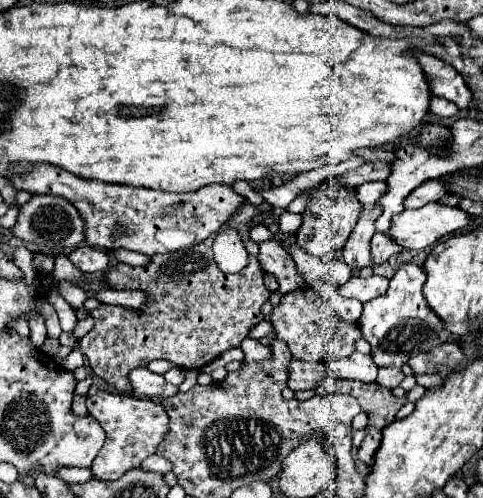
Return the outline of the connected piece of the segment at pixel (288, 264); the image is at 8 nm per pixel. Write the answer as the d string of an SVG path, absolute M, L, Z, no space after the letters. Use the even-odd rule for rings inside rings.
M275 239L261 242L259 263L265 273L271 273L277 277L279 289L283 295L305 285L305 281L299 277L299 273L295 269L295 261L289 257L289 253Z

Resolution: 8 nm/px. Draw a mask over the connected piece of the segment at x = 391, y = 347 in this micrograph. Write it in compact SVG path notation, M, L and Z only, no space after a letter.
M405 263L389 279L387 293L363 305L359 327L361 327L363 339L371 345L371 357L377 365L401 367L409 361L409 357L431 351L433 347L449 339L449 331L445 331L441 319L433 311L429 311L429 305L425 303L425 297L421 291L425 285L425 279L427 275L423 267L415 263Z

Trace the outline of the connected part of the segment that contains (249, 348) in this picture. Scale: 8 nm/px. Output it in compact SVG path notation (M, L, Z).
M245 339L241 343L241 349L245 353L245 357L243 357L245 363L255 363L255 361L263 361L263 359L271 357L271 347L263 345L263 343L255 341L255 339Z

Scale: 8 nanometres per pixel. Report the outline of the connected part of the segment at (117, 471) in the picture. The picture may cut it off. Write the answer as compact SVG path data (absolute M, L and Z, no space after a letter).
M97 391L95 395L87 397L87 409L97 419L97 423L103 427L107 439L99 451L99 455L93 461L93 475L97 479L115 481L127 471L141 465L141 461L155 453L157 445L163 441L163 437L169 431L169 417L165 409L151 399L139 399L133 395L119 395L109 391Z

